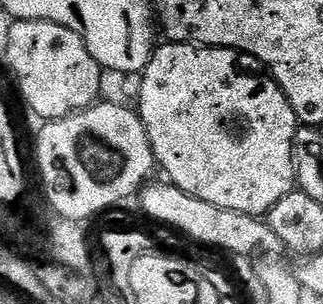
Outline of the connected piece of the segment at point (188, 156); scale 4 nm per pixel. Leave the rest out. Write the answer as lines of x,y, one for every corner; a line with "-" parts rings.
163,43
156,48
149,63
143,68
141,80
137,86
139,105
137,112
143,120
151,150
155,156
156,166
167,172
166,180
176,185
181,191
201,199
205,203
213,203
213,207
225,207
229,211
244,213
250,217
262,218
286,193
296,188
295,164
293,163
293,147
295,146
295,130
297,118
289,99
281,91
281,87
270,75
262,72
250,73
239,66
240,54
233,49
216,49
214,47
200,47
194,43

